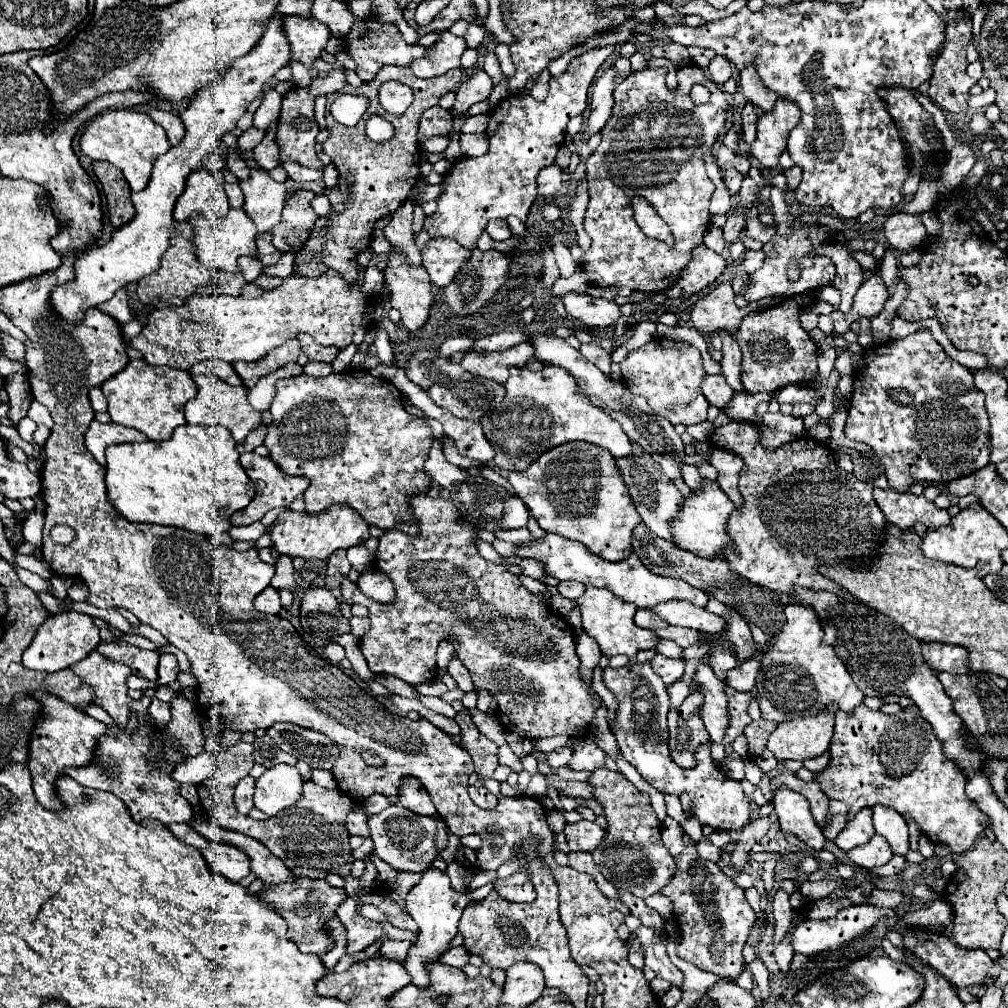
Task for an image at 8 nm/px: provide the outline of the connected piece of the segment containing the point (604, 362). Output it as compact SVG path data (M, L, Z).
M594 343L582 345L582 347L580 347L580 353L582 353L582 357L584 357L586 361L594 363L604 375L610 377L610 365L612 365L612 361L610 361L610 355L608 355L602 347L598 347L598 345L594 345Z

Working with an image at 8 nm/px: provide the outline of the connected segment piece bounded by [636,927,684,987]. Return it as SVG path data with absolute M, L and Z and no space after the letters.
M638 927L636 931L642 947L644 947L644 957L646 965L656 973L656 977L662 977L670 981L674 987L682 987L682 971L672 965L672 961L666 955L666 939L658 935L652 927Z

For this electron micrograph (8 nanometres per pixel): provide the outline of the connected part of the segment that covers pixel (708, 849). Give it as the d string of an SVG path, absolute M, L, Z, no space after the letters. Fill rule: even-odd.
M704 826L702 832L702 839L696 843L698 855L704 860L716 863L722 857L722 851L710 842L710 835L712 835L714 830L710 826Z

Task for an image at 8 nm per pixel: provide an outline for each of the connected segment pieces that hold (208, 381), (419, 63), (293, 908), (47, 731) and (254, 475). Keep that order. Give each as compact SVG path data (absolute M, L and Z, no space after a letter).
M192 375L192 379L198 385L198 395L184 405L184 415L190 425L224 425L236 443L244 441L244 437L260 425L260 413L246 401L246 387L232 387L210 375Z
M444 31L440 39L436 41L434 47L426 49L426 57L412 61L410 69L416 77L428 79L428 77L438 77L446 73L448 69L460 67L460 57L466 51L466 41L464 37L458 37L450 31Z
M294 877L286 885L278 885L278 889L264 889L260 895L274 907L276 913L280 913L288 923L288 939L298 945L304 953L316 953L322 955L332 947L332 937L326 937L322 933L322 925L330 917L334 917L336 907L346 901L346 891L330 887L322 879L310 879L310 877Z
M36 693L36 697L42 701L42 725L34 729L34 741L30 741L30 773L32 773L32 787L38 797L38 801L46 809L66 809L64 801L56 793L56 781L64 775L66 767L86 767L94 761L94 751L98 741L106 735L106 725L74 711L72 705L66 705L54 695L48 693Z
M242 453L240 455L240 465L244 467L244 471L248 473L248 477L254 481L254 489L256 489L256 495L254 499L250 501L250 505L238 513L234 513L230 517L232 525L252 525L254 521L260 521L270 509L274 507L290 507L292 501L300 495L304 495L304 491L308 489L308 481L304 477L292 477L292 475L286 475L282 473L274 461L270 457L260 457L256 453Z

